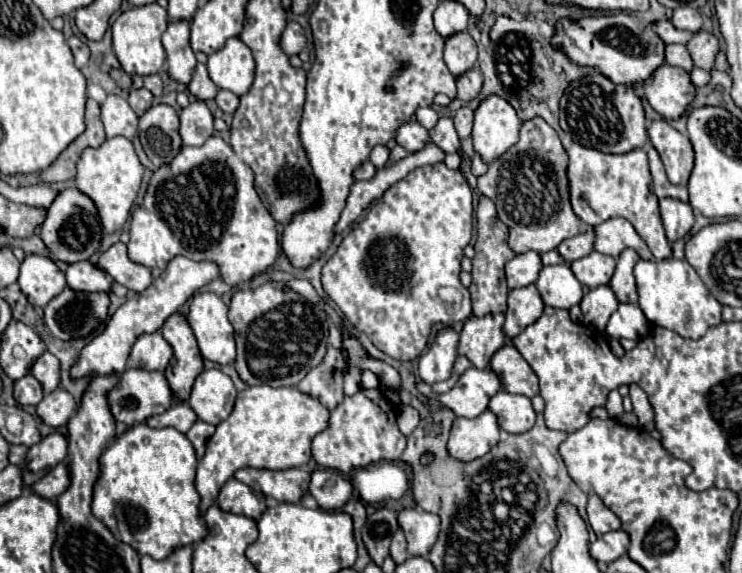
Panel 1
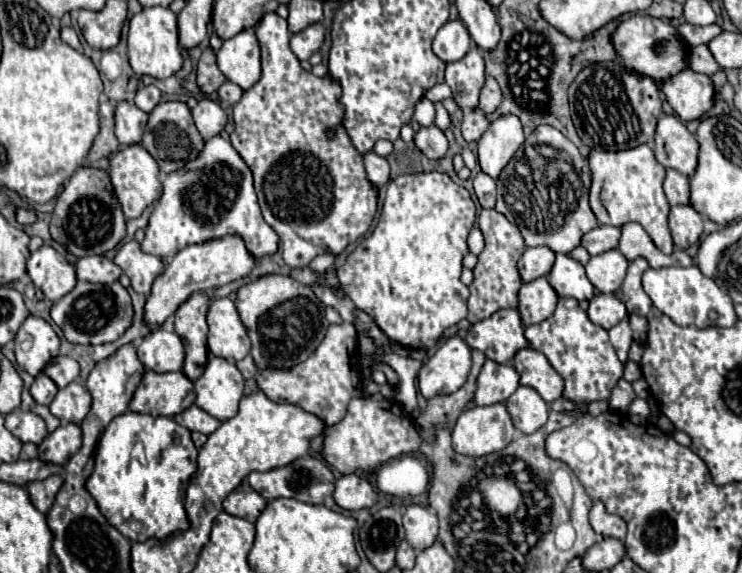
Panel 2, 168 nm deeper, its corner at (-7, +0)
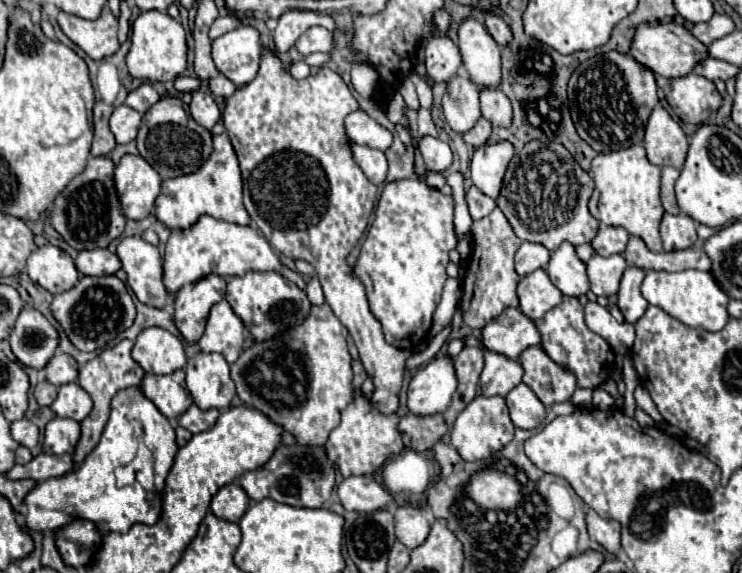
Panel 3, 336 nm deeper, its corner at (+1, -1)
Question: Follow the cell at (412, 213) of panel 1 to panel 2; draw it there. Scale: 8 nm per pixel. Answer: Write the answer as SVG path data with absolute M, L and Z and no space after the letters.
M423 171L401 175L389 181L381 217L371 233L349 253L343 267L337 269L339 287L357 305L369 313L375 325L397 345L407 349L433 349L441 333L465 319L469 289L461 283L463 257L469 253L467 237L475 225L477 211L471 193L457 185L447 173Z

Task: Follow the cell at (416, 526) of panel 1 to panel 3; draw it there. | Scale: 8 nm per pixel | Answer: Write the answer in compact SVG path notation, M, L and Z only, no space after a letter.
M401 506L395 512L395 534L399 542L403 542L409 550L413 550L425 542L429 534L429 522L419 508Z

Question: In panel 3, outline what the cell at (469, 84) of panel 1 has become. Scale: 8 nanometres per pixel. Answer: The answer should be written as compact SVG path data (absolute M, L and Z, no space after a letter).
M483 88L481 90L481 114L493 126L509 128L511 126L511 120L513 120L511 100L501 90Z

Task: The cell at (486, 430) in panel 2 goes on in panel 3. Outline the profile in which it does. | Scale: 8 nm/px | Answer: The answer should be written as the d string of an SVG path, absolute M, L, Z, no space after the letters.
M475 396L473 402L469 402L469 406L457 416L453 430L451 430L451 446L461 454L463 460L481 460L481 458L489 458L491 454L503 450L511 440L513 440L513 432L515 426L509 418L507 412L507 404L503 396Z

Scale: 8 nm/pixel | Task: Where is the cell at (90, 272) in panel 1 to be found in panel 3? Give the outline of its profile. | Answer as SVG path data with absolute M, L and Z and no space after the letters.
M93 248L81 250L75 258L75 266L85 276L105 276L115 274L121 268L121 262L115 252L109 252L107 248Z

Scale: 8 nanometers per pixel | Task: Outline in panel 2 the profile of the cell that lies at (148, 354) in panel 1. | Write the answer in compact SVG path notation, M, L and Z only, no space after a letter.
M163 327L153 329L137 347L139 361L145 369L167 373L167 371L181 371L183 367L183 343L177 333L165 331Z

